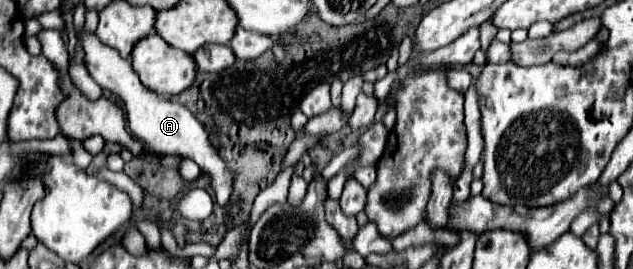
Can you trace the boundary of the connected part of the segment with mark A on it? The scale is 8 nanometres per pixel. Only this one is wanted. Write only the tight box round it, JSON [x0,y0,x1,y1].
[83,31,233,209]

